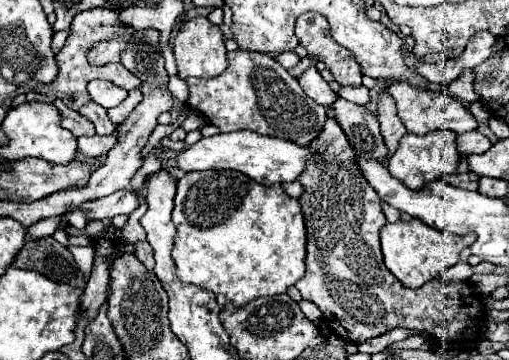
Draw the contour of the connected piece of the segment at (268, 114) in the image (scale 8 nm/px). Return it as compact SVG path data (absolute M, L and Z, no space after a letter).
M235 50L227 54L229 66L215 78L187 78L189 100L187 106L199 110L221 132L253 130L257 134L277 136L305 146L317 136L327 120L327 110L313 100L305 100L295 76L291 76L273 56L249 50Z

